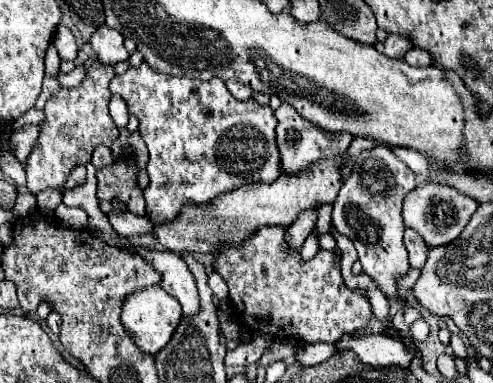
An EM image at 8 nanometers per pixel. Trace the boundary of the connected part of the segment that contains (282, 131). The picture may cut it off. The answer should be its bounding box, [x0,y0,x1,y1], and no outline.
[274,104,352,176]

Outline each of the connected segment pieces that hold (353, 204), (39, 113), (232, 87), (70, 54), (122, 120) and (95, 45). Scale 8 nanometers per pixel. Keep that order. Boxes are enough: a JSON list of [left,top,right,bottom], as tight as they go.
[[332,146,422,326],[10,108,45,134],[226,80,254,102],[54,24,78,60],[110,96,128,128],[92,26,128,64]]

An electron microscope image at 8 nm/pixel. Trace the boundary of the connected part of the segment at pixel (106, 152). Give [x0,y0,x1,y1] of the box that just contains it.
[90,146,112,168]

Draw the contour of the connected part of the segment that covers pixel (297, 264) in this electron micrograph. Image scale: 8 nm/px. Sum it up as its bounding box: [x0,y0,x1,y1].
[212,228,374,344]

